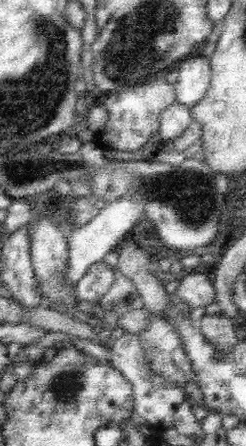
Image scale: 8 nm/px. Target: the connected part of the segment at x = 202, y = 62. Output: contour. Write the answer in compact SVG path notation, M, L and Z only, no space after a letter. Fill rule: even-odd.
M199 53L184 59L177 69L175 86L175 104L189 110L200 102L210 84L209 61Z

